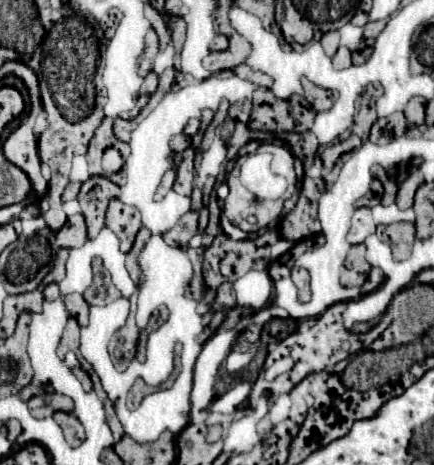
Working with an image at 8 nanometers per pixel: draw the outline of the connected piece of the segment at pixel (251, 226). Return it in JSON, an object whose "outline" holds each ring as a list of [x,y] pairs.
{"outline":[[[235,166],[227,178],[229,196],[223,202],[223,214],[231,220],[233,226],[241,228],[247,234],[259,232],[269,226],[281,214],[283,198],[275,202],[253,200],[253,194],[239,182],[239,168]]]}

